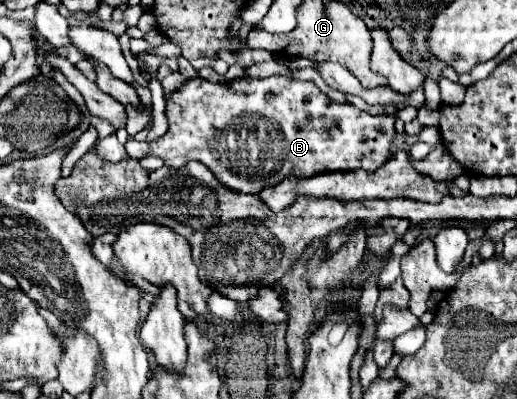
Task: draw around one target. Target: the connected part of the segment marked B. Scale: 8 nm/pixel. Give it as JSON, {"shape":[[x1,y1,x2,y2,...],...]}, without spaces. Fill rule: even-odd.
{"shape":[[269,76,263,80,249,80,249,78,239,78,235,82,223,82,223,84,213,84,207,82,203,78,191,78,185,80,183,86,175,92,167,92,165,94,165,102,167,102,167,118,169,118,169,130,163,138,155,140,149,144,149,152,147,156,161,156,165,160,167,166,173,168,181,168,191,160,199,160,205,166,209,166,209,170,219,178,221,184,225,184,227,188,235,190,235,192,247,192,247,194,257,194,261,188,265,186,275,186,283,176,287,176,289,172,293,172,295,176,313,176,313,174,321,174,321,172,335,172,335,170,355,170,355,168,363,168,363,170,377,170,379,166,383,166,383,162,387,162,387,158,391,156,391,144,395,138,395,116,383,114,383,116,371,116,365,114,361,110,357,110,351,104,337,104,333,100,329,100,311,80,293,80,289,76]]}

